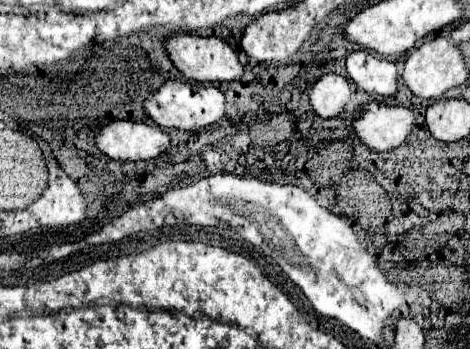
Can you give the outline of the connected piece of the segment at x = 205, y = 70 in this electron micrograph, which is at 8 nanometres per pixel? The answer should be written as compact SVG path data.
M177 33L163 37L163 47L173 61L173 65L187 77L197 83L213 81L235 81L243 75L243 65L239 63L237 53L219 37L199 37L191 33Z

